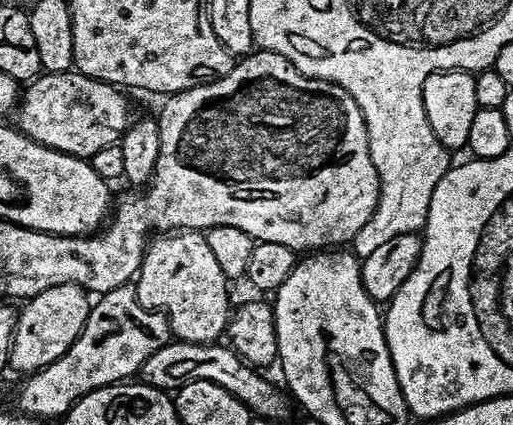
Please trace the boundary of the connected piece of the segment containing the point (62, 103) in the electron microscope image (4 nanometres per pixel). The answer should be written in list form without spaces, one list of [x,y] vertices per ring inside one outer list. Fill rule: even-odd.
[[[67,72],[64,74],[43,73],[25,87],[16,110],[17,129],[36,142],[42,142],[42,134],[58,134],[57,150],[74,157],[90,159],[100,148],[115,145],[132,122],[126,98],[121,89],[89,78],[87,74]],[[28,114],[28,128],[24,120]]]

